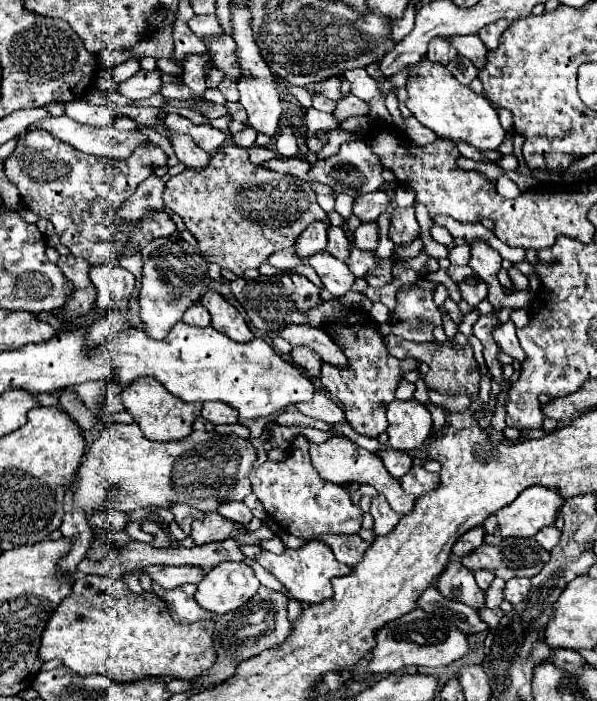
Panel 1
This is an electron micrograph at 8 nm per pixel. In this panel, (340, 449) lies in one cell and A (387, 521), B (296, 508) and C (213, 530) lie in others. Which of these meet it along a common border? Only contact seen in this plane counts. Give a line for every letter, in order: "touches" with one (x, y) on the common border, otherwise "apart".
A: touches (389, 504)
B: touches (317, 470)
C: apart

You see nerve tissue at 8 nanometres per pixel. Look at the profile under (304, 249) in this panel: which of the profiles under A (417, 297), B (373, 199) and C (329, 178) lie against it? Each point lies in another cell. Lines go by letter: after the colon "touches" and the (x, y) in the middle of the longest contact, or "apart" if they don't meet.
A: apart
B: apart
C: apart

